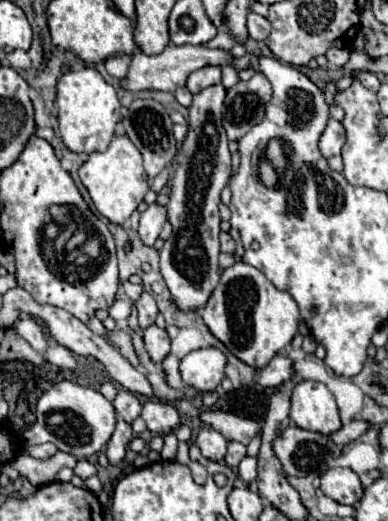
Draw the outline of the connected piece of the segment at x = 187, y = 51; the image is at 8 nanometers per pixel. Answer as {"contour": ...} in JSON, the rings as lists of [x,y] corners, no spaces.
{"contour":[[[168,45],[162,53],[158,55],[146,55],[142,49],[136,49],[134,55],[130,57],[128,73],[124,79],[120,79],[122,89],[126,91],[144,91],[144,89],[158,89],[158,91],[176,91],[186,83],[186,77],[204,67],[204,65],[224,65],[232,61],[228,51],[224,49],[206,49],[202,45]]]}

